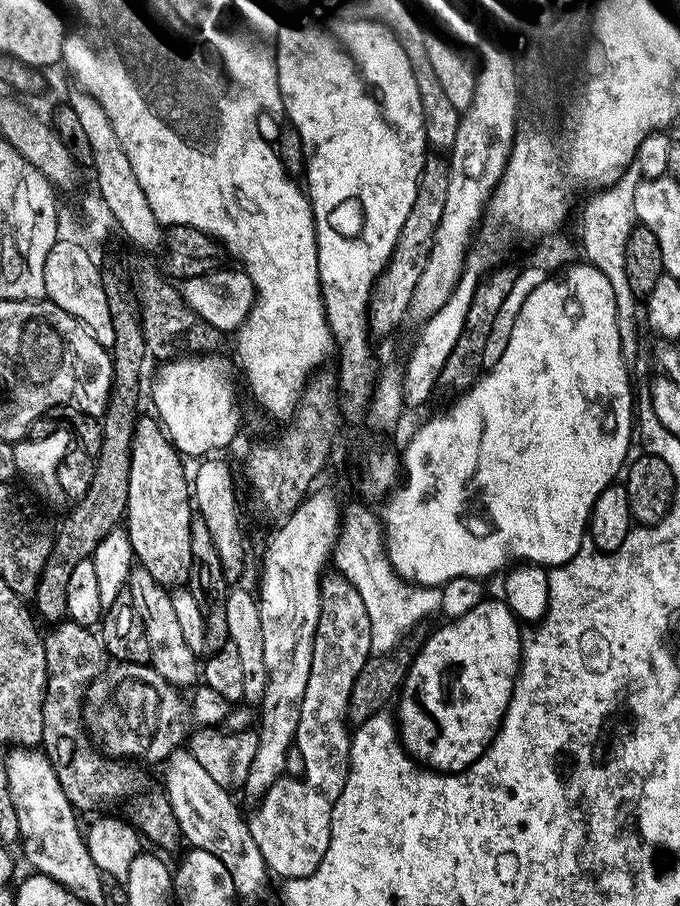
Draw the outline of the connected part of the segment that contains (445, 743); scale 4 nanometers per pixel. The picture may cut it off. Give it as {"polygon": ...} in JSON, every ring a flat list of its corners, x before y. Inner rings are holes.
{"polygon":[[485,598,466,614,445,619,420,645,414,649,408,666,400,675,390,697,390,723,393,743,401,759,409,767,443,778,459,774,480,753,484,739,491,734,492,725,500,715,504,700,516,672,517,629,512,629,509,609,491,604]]}

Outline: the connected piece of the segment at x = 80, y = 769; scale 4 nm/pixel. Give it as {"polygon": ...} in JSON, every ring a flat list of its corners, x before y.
{"polygon":[[74,615,54,621,44,629,46,629,45,632,39,633,40,649,44,651,44,677,40,683,40,701,38,702,38,714,40,715,39,751,44,752,45,761,43,760,43,763,58,782,62,794,66,794,69,804,73,806,93,804,96,808,106,808,102,810,114,812,114,818,119,824,126,825,143,839,145,836,148,839,145,841,151,847,157,848,174,870,181,869,191,855,192,847,188,841,186,830,178,818,178,810,174,810,174,806,170,802,170,794,160,781,158,764,140,757,110,754,101,742,95,740,94,734,84,724,81,713,78,711,76,684,83,685,89,679,88,656,94,655,99,648,102,648,101,629,82,622]]}

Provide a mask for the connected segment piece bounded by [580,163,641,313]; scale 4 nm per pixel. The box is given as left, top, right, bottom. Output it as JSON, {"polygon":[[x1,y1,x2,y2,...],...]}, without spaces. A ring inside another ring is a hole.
{"polygon":[[632,164,624,177,620,178,616,184,608,187,598,194,598,198,580,216,582,230,581,251,583,255,590,258,595,265,606,274,617,296,617,307,620,313,625,313,628,303,633,303,635,296,630,286,629,276,626,274,625,254,628,252,629,238,634,233,639,216,636,208,636,195,641,187,639,177,639,167]]}

